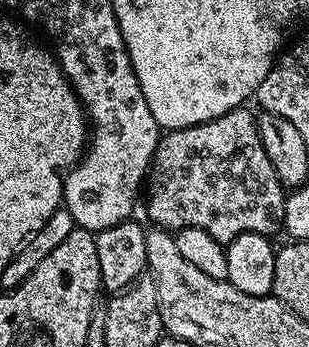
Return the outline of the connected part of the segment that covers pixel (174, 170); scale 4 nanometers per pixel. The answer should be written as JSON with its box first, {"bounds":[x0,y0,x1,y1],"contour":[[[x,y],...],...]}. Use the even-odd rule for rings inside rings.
{"bounds":[146,108,287,244],"contour":[[[239,108],[224,112],[216,120],[196,124],[192,128],[180,128],[163,133],[154,153],[152,169],[148,174],[150,199],[146,202],[146,214],[153,225],[171,232],[183,230],[186,226],[208,232],[217,242],[228,244],[241,234],[265,234],[274,236],[282,230],[284,204],[287,191],[260,144],[260,132],[255,111]]]}

